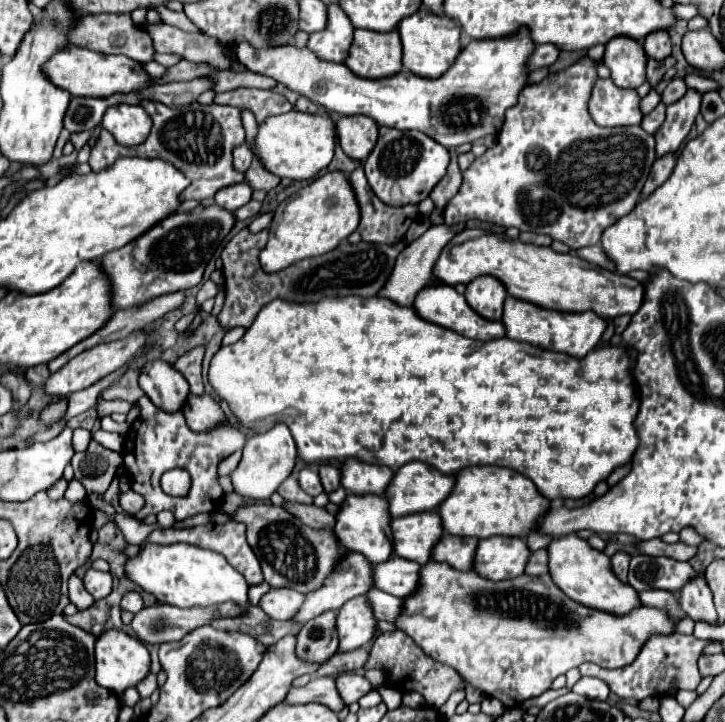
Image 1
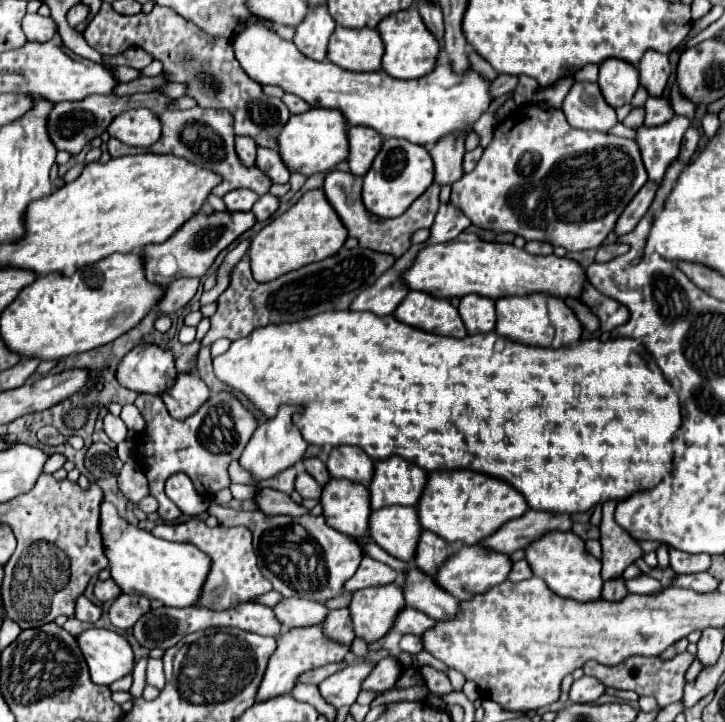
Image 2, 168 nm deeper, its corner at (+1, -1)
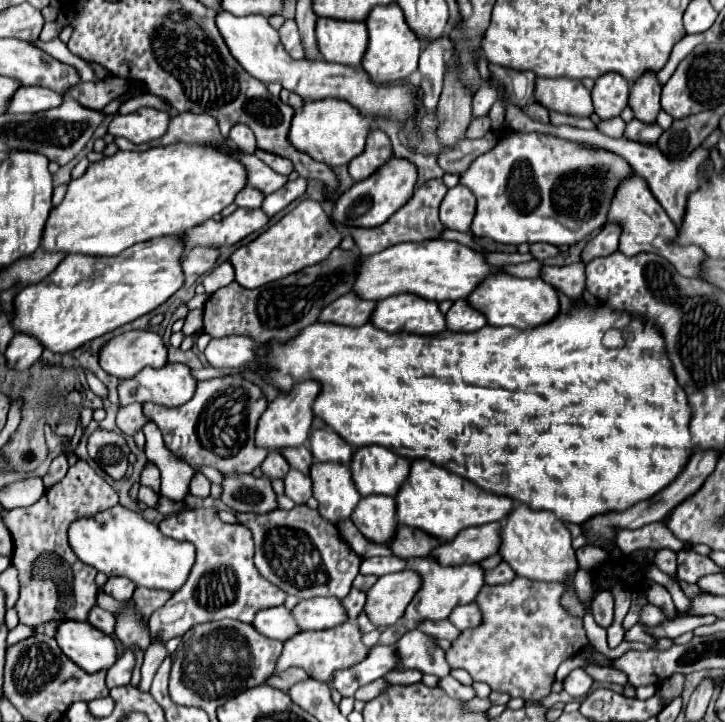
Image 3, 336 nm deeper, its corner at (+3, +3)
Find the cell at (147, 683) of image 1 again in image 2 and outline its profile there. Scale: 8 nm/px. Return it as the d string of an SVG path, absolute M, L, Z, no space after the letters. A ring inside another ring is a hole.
M149 658L149 662L147 662L147 676L145 676L145 682L147 682L149 686L159 688L159 690L165 686L163 662L161 662L161 660L153 660L153 658Z

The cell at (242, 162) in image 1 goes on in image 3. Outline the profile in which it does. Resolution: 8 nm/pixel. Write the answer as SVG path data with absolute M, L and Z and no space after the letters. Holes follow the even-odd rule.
M235 124L235 126L231 128L229 138L231 138L231 142L233 142L241 152L245 152L245 154L253 154L255 148L257 148L257 146L255 146L255 136L253 136L251 128L245 126L245 124Z

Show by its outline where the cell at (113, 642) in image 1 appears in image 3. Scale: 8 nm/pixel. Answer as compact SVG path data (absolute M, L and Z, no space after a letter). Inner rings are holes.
M61 620L55 630L55 640L61 652L89 674L111 668L117 660L113 638L99 632L89 622Z

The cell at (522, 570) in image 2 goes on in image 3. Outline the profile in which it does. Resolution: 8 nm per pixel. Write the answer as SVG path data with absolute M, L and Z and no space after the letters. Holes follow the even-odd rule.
M501 562L497 568L485 572L485 584L507 584L513 578L515 578L515 572L505 562Z

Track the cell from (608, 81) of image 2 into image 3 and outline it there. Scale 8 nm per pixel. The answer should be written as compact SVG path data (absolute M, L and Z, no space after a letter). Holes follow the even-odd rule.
M607 74L595 80L593 86L593 108L601 120L615 118L623 112L629 98L629 82L619 74Z

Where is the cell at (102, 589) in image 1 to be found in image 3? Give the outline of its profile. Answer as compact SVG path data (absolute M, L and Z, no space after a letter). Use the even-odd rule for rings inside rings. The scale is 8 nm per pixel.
M119 576L119 578L109 578L107 580L107 584L105 584L105 592L107 594L111 594L115 600L129 600L131 596L133 596L133 592L135 592L135 582L133 580L127 580L125 576Z

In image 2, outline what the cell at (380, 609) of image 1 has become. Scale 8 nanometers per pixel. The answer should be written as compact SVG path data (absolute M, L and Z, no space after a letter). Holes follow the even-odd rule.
M405 606L403 612L397 614L395 624L393 624L393 630L397 630L399 634L415 634L415 636L421 636L431 626L435 626L435 620L433 618L429 618L427 614L419 612L419 610L411 608L411 606Z

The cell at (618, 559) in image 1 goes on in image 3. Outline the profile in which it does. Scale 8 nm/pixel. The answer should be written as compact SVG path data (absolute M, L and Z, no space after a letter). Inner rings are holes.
M599 592L591 604L591 612L595 622L601 628L609 628L613 624L613 596L611 592Z

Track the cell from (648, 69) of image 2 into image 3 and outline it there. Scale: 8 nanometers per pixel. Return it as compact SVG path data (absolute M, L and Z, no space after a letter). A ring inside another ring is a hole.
M647 72L643 78L639 78L629 94L629 106L633 110L633 116L637 120L643 120L645 124L655 124L657 114L661 110L659 104L661 86L657 82L657 74Z

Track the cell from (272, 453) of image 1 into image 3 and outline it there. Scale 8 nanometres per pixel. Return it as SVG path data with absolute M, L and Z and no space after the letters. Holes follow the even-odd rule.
M303 380L299 384L293 384L291 392L279 392L279 396L269 402L267 410L259 418L255 442L257 446L265 446L271 452L279 452L281 448L301 446L309 438L311 422L313 422L313 402L321 392L321 384L317 380Z

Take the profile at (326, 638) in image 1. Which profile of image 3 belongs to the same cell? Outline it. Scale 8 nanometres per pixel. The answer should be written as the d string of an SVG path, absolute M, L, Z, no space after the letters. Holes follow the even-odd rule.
M353 588L353 590L341 600L343 606L345 606L345 610L347 610L349 620L355 620L355 618L359 616L359 612L363 610L365 600L367 600L367 594L365 594L363 590L357 590L357 588Z

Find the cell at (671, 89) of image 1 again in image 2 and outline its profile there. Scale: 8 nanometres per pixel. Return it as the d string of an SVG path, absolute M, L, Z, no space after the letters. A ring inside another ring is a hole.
M657 96L657 98L649 98L645 102L645 110L647 110L647 116L645 116L645 126L657 126L657 124L665 124L667 120L673 118L673 106L671 106L671 100L667 96Z

